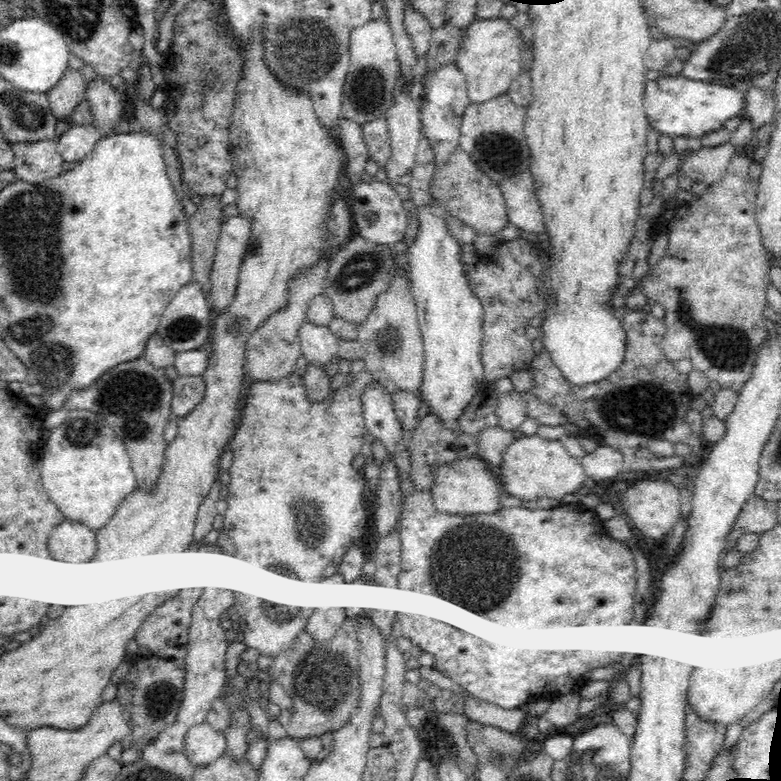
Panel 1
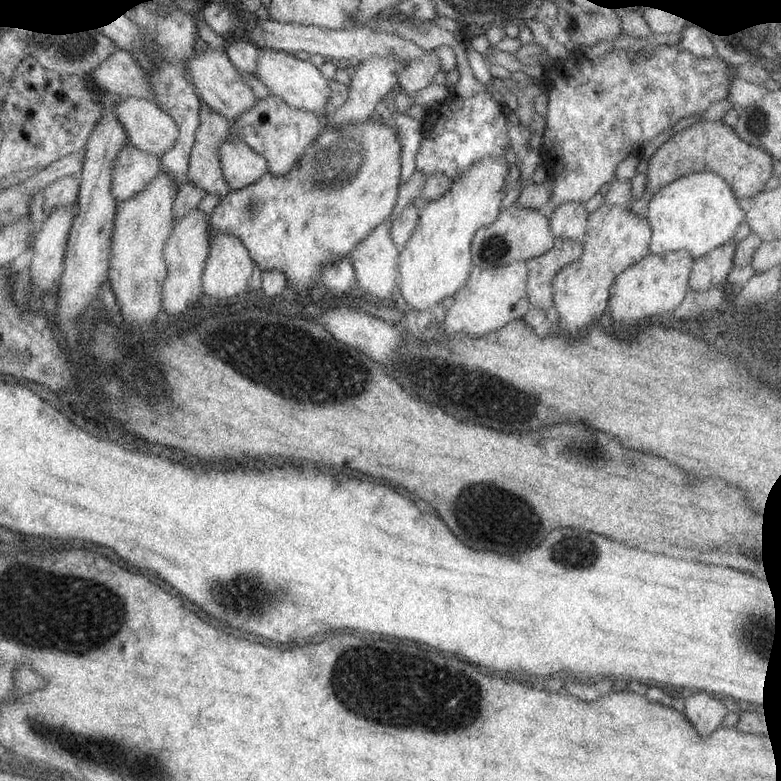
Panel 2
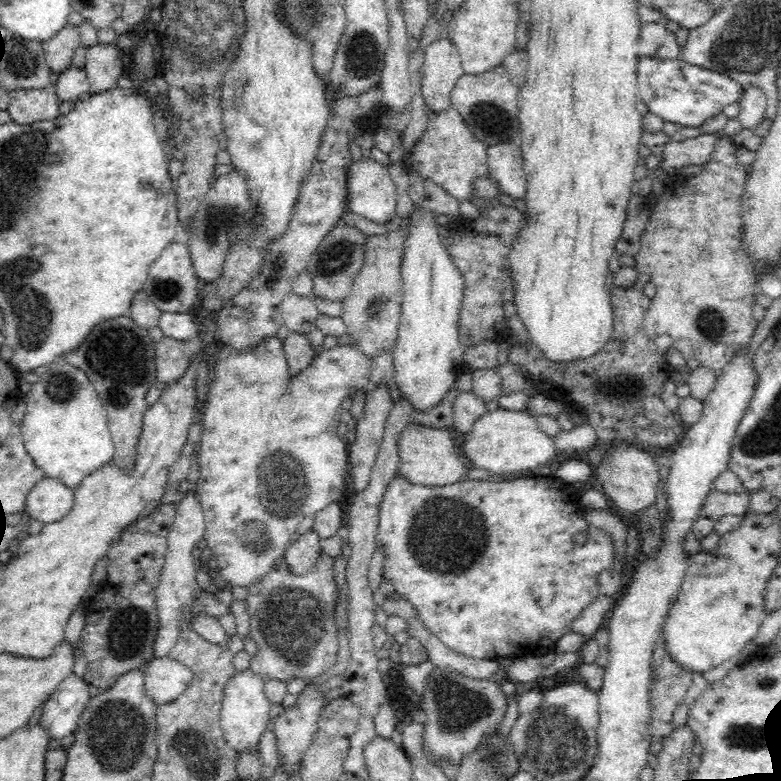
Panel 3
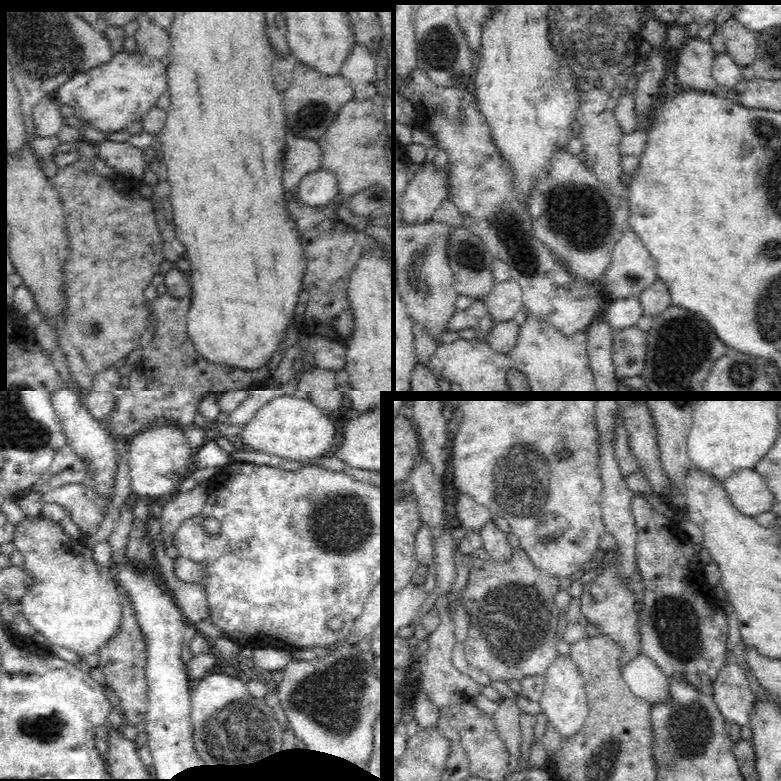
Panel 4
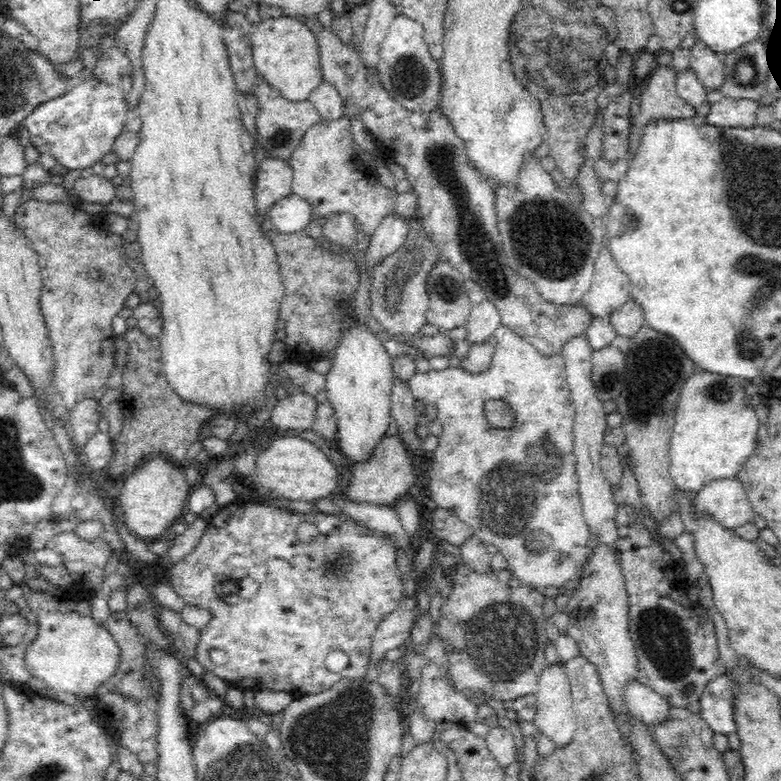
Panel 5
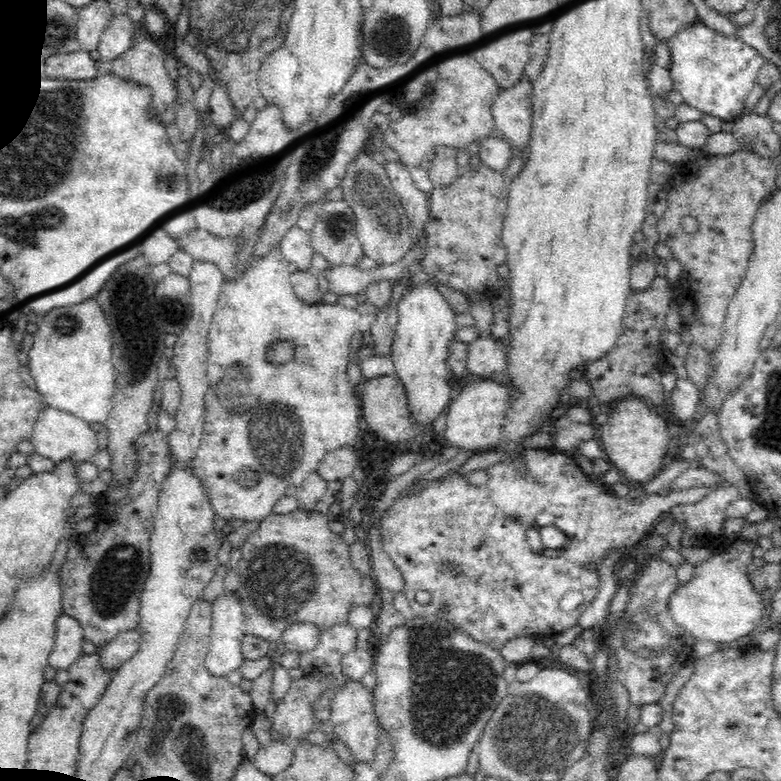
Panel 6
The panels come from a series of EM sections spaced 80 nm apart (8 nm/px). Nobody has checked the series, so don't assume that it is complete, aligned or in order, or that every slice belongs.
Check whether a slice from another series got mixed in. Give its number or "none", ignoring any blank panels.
2

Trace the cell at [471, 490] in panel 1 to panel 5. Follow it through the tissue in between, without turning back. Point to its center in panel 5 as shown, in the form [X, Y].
[390, 471]

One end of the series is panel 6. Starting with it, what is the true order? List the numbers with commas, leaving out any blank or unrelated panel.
6, 5, 4, 3, 1

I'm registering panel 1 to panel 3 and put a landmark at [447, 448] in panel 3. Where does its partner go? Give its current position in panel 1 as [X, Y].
[471, 477]

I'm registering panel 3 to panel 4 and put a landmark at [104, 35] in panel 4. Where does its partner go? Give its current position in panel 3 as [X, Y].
[697, 34]

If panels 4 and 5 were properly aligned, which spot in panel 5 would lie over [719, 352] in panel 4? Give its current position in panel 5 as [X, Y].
[696, 369]

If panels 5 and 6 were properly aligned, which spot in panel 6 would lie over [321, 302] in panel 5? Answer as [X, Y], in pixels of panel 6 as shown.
[466, 243]

